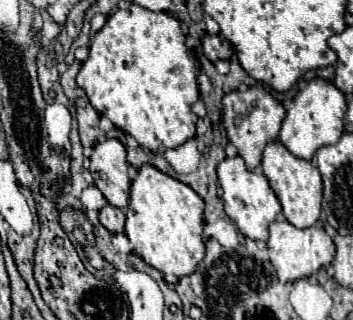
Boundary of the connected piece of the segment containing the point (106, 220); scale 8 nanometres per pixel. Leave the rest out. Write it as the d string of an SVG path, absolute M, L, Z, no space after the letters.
M105 206L101 212L99 212L99 222L111 232L111 234L121 234L123 228L125 228L125 212L121 208L115 208L115 206Z

